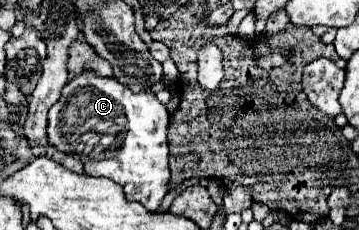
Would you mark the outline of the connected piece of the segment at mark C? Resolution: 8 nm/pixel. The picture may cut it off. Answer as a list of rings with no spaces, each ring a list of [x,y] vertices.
[[[83,72],[73,78],[61,92],[59,102],[49,112],[49,144],[57,150],[79,158],[83,162],[83,170],[89,176],[103,176],[117,182],[125,198],[131,202],[143,204],[149,212],[159,212],[161,200],[169,192],[169,148],[167,148],[167,126],[169,112],[155,96],[141,96],[123,88],[115,78],[99,78],[95,72]]]

